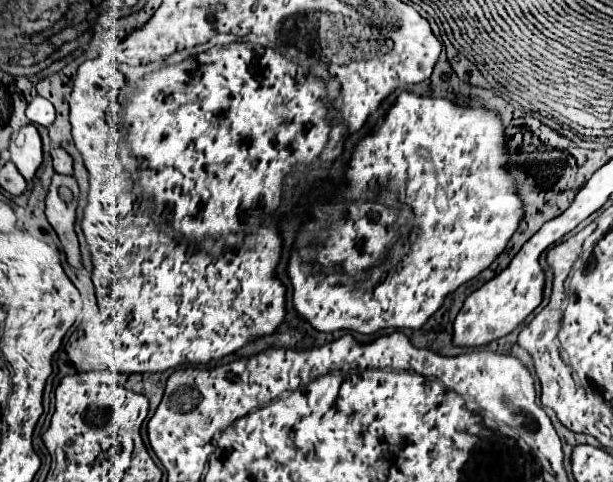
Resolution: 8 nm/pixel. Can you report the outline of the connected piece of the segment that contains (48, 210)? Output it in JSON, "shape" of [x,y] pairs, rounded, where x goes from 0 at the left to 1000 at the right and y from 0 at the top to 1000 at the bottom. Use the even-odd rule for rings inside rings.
{"shape":[[[86,363],[77,413],[73,413],[73,450],[96,488],[100,512],[109,529],[109,546],[119,562],[132,558],[129,500],[122,488],[122,434],[126,434],[126,380],[113,363]]]}

